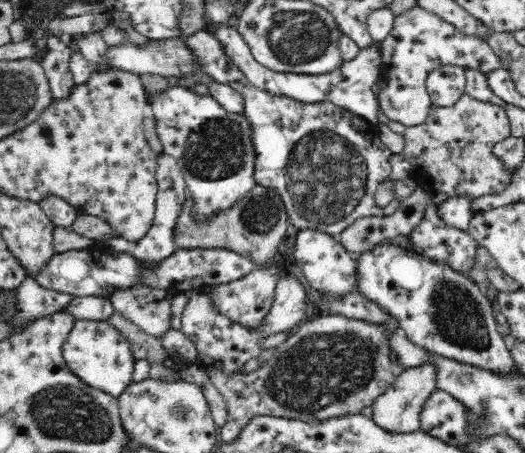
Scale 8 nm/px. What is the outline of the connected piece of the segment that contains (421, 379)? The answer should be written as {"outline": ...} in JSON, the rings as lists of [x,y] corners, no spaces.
{"outline":[[[424,363],[399,374],[391,388],[377,397],[372,404],[372,419],[389,432],[412,433],[421,430],[420,414],[427,399],[438,388],[437,373],[439,373],[439,369],[433,363]]]}

